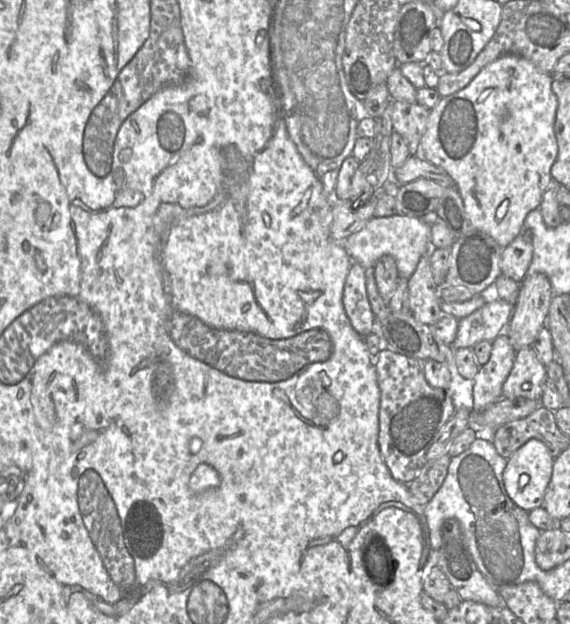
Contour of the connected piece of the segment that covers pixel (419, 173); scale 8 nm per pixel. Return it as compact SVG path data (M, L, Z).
M410 156L401 167L394 170L394 180L399 184L419 178L434 180L444 188L455 186L453 178L444 169L419 157Z

